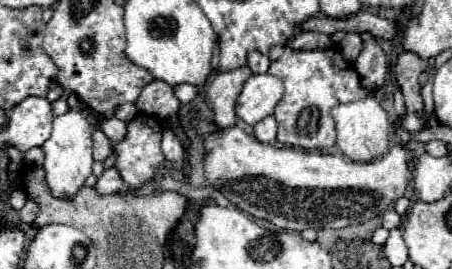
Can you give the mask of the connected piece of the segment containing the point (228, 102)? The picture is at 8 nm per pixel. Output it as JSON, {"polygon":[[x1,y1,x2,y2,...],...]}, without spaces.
{"polygon":[[242,66,234,72,218,74,210,80,206,96,208,96,208,100,212,104,212,110,214,110,214,124,220,130,226,130,226,128,234,126,234,122,236,122,236,112,234,112,236,98,240,96,242,86,250,76,252,76,250,68]]}

